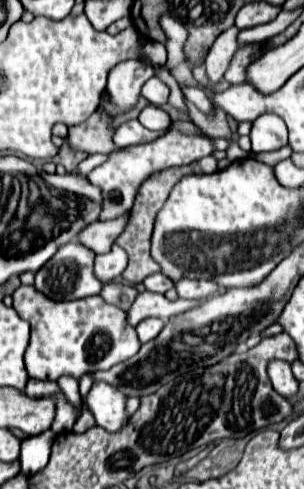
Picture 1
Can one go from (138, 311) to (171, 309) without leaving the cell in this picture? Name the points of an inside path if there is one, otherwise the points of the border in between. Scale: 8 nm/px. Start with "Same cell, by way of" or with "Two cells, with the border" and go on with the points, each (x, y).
Same cell, by way of (154, 310)

